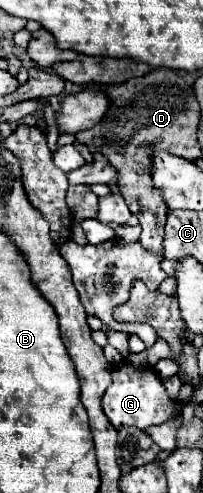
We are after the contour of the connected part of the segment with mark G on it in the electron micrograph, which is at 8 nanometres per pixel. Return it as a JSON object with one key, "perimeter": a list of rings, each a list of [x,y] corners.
{"perimeter":[[[124,361],[112,369],[112,379],[114,383],[108,387],[102,399],[102,407],[116,429],[132,425],[138,429],[148,429],[152,425],[162,425],[182,415],[182,405],[178,401],[172,403],[154,369],[138,369],[132,363]]]}

